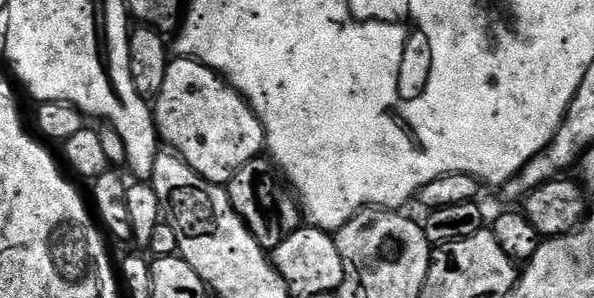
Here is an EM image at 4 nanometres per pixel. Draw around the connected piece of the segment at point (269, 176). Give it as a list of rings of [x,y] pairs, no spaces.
[[[260,155],[244,163],[244,167],[240,167],[236,175],[232,175],[232,179],[224,188],[230,196],[234,210],[252,231],[252,235],[262,249],[272,251],[280,247],[280,243],[284,243],[288,235],[303,228],[302,206],[298,204],[298,199],[294,196],[286,178],[282,176],[278,166],[270,160],[269,156]]]

